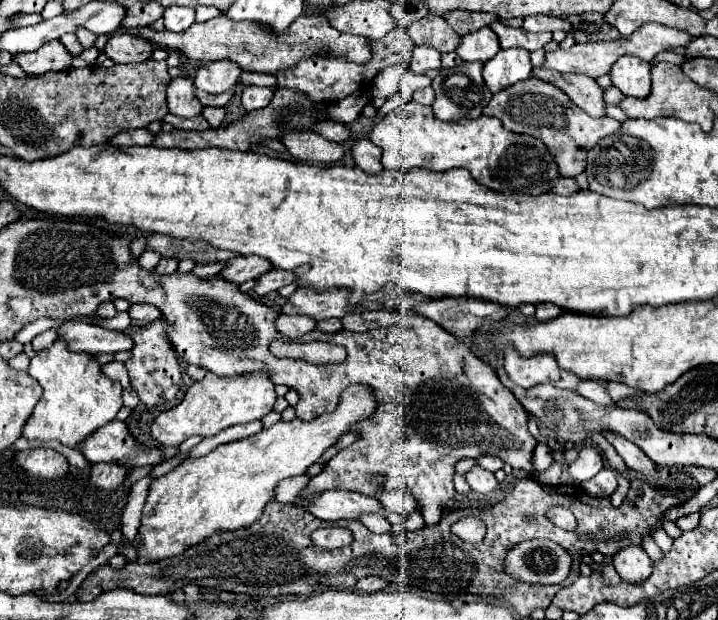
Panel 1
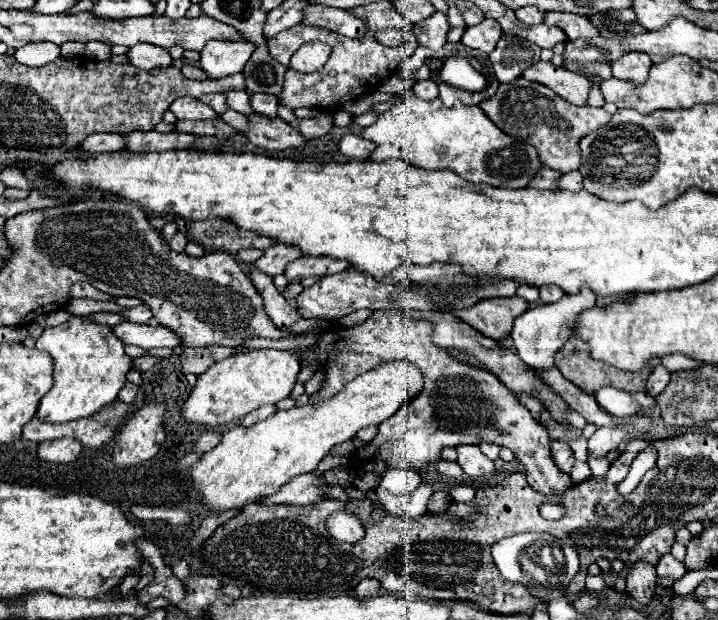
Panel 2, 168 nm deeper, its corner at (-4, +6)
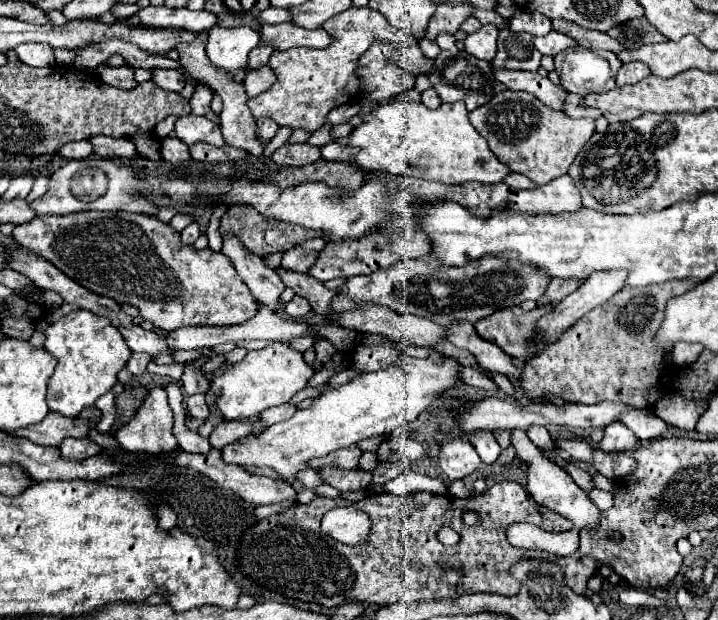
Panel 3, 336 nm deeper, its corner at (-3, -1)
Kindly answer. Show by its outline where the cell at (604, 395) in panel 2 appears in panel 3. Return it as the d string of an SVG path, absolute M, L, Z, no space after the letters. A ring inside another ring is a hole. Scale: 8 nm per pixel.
M635 410L631 412L625 412L621 416L621 422L627 424L641 440L653 440L653 438L659 438L667 432L667 424L661 420L661 418L649 418L649 416L643 416Z

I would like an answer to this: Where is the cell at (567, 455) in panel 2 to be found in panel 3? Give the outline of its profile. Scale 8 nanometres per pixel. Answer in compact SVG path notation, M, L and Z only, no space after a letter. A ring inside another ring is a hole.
M569 464L569 466L567 466L567 474L569 474L569 476L575 480L575 484L577 484L581 490L585 490L585 492L591 492L591 490L595 488L591 474L589 474L589 472L585 472L585 470L581 470L579 466L575 466L575 464Z

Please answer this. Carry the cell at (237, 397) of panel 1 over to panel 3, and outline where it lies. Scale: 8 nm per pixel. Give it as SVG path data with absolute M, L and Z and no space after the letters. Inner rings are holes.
M273 342L263 350L247 352L247 356L225 370L223 376L213 378L211 392L217 396L217 408L225 420L247 420L271 406L279 406L291 400L293 394L303 390L315 374L303 358L303 352L291 348L285 342Z

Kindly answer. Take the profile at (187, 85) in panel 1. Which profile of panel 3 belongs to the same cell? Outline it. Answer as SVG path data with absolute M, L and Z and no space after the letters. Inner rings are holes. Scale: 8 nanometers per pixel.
M183 116L175 124L175 134L181 142L187 146L197 144L197 142L207 142L213 146L225 146L225 140L221 136L221 130L217 124L207 120L205 116Z

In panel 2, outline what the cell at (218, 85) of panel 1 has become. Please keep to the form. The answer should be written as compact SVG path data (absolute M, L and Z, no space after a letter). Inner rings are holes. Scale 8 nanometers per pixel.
M208 41L200 51L200 67L206 71L208 79L228 77L244 69L254 47L244 41Z

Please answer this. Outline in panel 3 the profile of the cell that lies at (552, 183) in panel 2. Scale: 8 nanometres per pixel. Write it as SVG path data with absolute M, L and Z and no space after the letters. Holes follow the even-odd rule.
M507 174L505 176L505 180L503 180L507 186L511 186L511 188L517 188L517 190L525 190L525 188L535 188L535 184L531 182L531 180L527 180L527 176L523 176L523 174Z

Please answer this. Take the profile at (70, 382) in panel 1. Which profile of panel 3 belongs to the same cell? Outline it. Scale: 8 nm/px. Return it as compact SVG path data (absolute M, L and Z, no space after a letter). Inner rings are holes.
M87 310L69 312L55 324L43 326L43 322L39 322L37 330L47 334L43 346L59 360L53 376L47 382L49 410L67 418L77 418L83 408L93 406L101 394L109 392L117 382L117 372L127 364L131 356L131 350L127 348L121 332L111 326L105 316L95 316Z

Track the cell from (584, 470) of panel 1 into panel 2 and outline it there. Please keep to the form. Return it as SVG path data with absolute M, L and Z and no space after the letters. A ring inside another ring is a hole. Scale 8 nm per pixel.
M618 427L618 429L596 429L596 433L588 439L588 455L590 457L606 457L608 451L616 449L622 439L626 437L626 429Z

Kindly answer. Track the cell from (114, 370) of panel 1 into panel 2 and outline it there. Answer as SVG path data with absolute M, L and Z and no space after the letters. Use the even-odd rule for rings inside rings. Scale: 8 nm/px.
M142 355L142 357L136 357L136 359L134 359L134 363L132 363L132 369L136 369L136 371L144 373L144 371L152 369L152 367L154 367L158 361L160 361L160 359L156 359L156 357L150 357L150 355Z

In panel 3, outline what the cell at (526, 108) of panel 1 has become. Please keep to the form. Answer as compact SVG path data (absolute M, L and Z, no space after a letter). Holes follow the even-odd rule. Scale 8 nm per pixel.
M503 90L495 94L487 104L469 112L473 128L487 140L491 152L509 166L511 172L523 174L537 186L543 186L563 174L567 174L575 156L583 144L595 132L593 118L573 120L563 112L551 110L527 92Z

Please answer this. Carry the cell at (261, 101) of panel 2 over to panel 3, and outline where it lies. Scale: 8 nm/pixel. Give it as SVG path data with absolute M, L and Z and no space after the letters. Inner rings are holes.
M259 118L257 120L257 138L265 144L269 144L269 140L275 136L275 132L279 130L279 126L271 120L271 118Z

